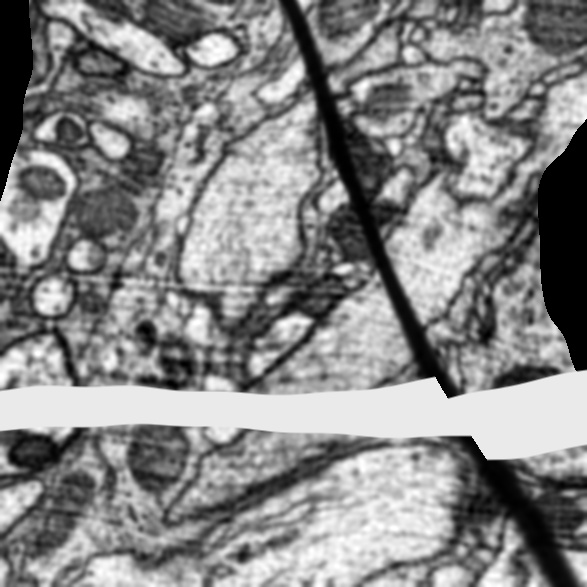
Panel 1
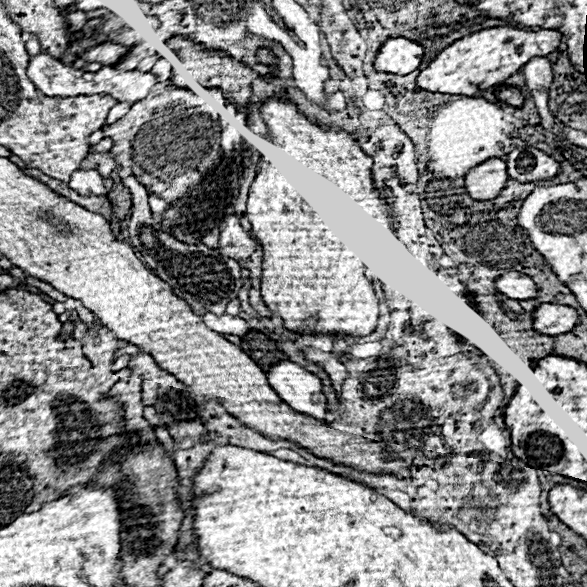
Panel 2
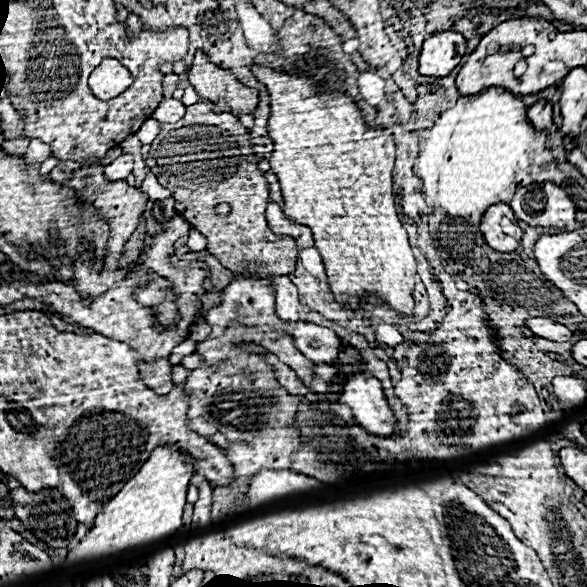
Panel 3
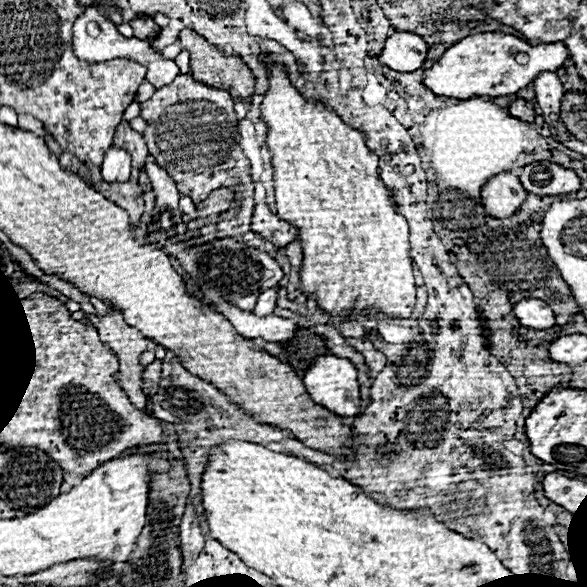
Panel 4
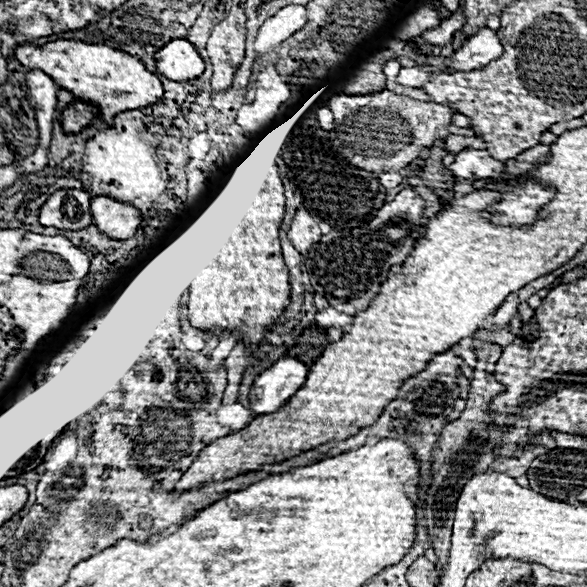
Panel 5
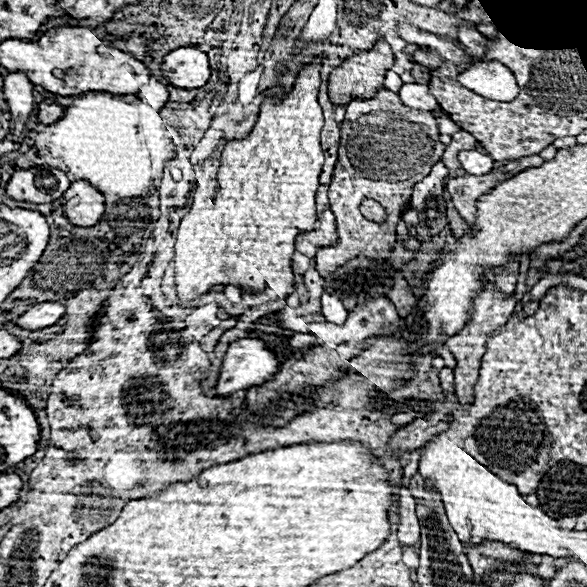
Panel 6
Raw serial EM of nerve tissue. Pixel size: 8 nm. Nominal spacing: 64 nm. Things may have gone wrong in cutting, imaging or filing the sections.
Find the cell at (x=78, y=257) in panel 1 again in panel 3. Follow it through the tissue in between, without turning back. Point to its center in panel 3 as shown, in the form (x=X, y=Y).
(x=547, y=329)

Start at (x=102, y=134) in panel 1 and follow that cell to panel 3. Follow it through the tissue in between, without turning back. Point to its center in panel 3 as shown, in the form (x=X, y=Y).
(x=501, y=231)

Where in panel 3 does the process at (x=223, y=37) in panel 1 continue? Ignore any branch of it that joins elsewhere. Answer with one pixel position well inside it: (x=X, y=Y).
(x=441, y=54)

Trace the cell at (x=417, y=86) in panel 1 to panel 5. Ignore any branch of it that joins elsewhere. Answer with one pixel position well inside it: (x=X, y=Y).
(x=379, y=131)

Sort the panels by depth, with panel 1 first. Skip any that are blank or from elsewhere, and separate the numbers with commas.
1, 5, 2, 4, 6, 3

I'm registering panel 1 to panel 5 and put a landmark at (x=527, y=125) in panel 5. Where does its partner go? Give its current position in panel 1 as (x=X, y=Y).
(x=520, y=77)

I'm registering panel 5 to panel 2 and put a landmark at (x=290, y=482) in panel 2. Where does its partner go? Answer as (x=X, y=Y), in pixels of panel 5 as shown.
(x=326, y=482)

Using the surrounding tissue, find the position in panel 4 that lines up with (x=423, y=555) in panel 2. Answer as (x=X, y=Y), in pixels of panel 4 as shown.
(x=400, y=557)

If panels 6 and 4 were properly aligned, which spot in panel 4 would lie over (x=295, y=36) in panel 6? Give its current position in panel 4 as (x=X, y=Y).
(x=289, y=25)

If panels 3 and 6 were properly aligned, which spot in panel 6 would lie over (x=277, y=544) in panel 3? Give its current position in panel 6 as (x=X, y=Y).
(x=293, y=579)

